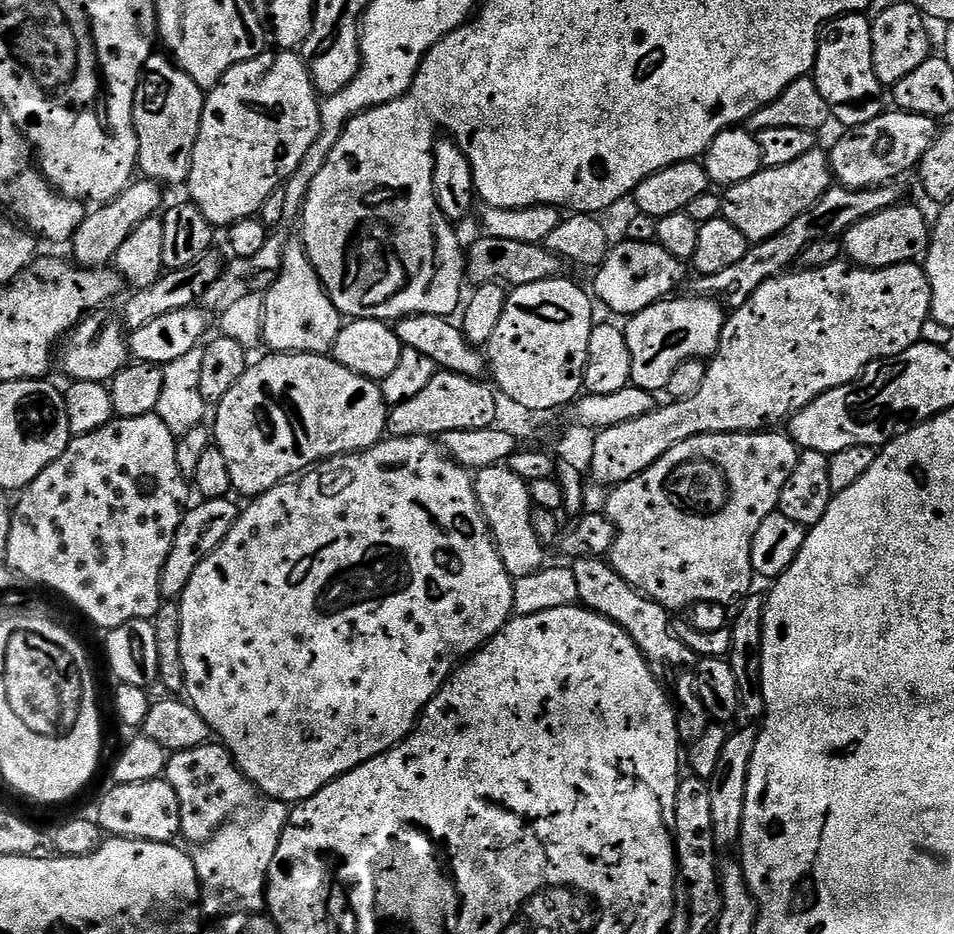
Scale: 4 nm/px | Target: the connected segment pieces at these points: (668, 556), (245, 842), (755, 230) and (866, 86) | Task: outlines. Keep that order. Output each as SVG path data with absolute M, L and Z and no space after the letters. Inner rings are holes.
M761 430L759 432L709 432L706 436L691 436L686 442L678 442L654 466L650 466L641 476L630 478L626 482L615 485L608 496L608 508L606 515L608 521L616 527L614 546L610 553L610 563L613 570L622 574L630 586L637 588L639 592L657 600L663 608L675 610L675 608L688 608L691 604L732 604L743 601L744 597L753 591L752 559L750 550L754 542L754 534L758 534L758 526L771 512L777 511L780 506L782 486L786 486L786 478L794 470L798 462L800 452L798 445L791 436L780 430Z
M268 800L257 816L241 824L223 824L204 844L195 845L192 861L200 883L199 911L211 918L226 916L250 916L265 911L268 899L268 875L270 862L282 838L282 830L288 825L289 805L283 800Z
M823 147L810 150L810 154L802 154L795 162L787 166L761 168L754 178L746 178L737 184L727 185L723 189L720 210L723 219L730 222L750 242L769 240L777 236L798 214L810 210L833 187L832 162Z
M850 12L847 16L838 16L821 27L816 42L816 67L814 79L818 94L826 98L831 119L844 124L845 129L856 128L860 124L878 118L885 111L886 104L880 101L882 85L878 74L874 74L874 50L872 49L872 20L867 15Z

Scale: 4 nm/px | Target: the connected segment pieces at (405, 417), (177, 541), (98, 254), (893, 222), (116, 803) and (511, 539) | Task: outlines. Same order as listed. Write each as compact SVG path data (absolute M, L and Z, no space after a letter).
M443 370L437 371L436 376L430 378L430 383L415 398L410 398L401 404L391 405L387 435L389 437L431 436L438 438L443 432L450 430L482 430L493 427L497 423L497 393L491 387L489 388L479 379L459 376L457 373Z
M232 498L222 500L201 499L200 504L193 503L187 509L178 526L178 534L174 538L174 546L170 546L170 554L166 558L166 566L162 566L160 579L160 595L165 601L179 601L180 595L186 590L190 578L194 578L194 570L200 563L224 541L226 534L234 526L238 515L238 507Z
M136 178L121 196L108 204L93 207L85 215L82 226L78 226L70 241L70 249L72 248L73 252L71 255L75 263L85 268L103 268L111 265L122 242L126 242L126 238L130 238L130 234L134 234L134 230L142 226L142 222L146 222L146 218L157 215L165 207L164 192L165 189L154 180Z
M897 203L894 208L884 208L878 214L862 218L844 231L842 252L853 265L862 268L889 268L899 264L911 264L916 255L927 249L930 239L930 220L920 208L912 204Z
M167 780L112 784L109 789L94 814L94 820L104 834L163 844L171 844L180 836L178 794L174 794L174 786L170 786Z
M506 466L482 468L475 473L476 497L488 529L492 532L492 541L496 543L498 554L512 576L513 581L526 578L540 572L545 567L544 552L546 546L534 534L532 521L532 495L528 489L529 481L518 478Z

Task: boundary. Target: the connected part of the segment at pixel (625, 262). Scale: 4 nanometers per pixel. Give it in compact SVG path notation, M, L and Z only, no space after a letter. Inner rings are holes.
M627 238L621 240L621 244L611 245L608 257L595 269L595 299L600 299L614 315L631 318L651 304L671 297L677 291L675 288L684 280L686 264L685 261L674 258L674 254L667 252L661 244L634 242Z

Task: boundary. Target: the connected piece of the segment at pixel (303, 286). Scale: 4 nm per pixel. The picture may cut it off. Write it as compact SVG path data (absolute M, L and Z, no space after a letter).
M299 239L287 241L276 278L272 289L263 293L263 347L268 347L267 351L272 354L309 352L315 356L323 356L331 353L342 327L342 317L328 297L328 292Z

